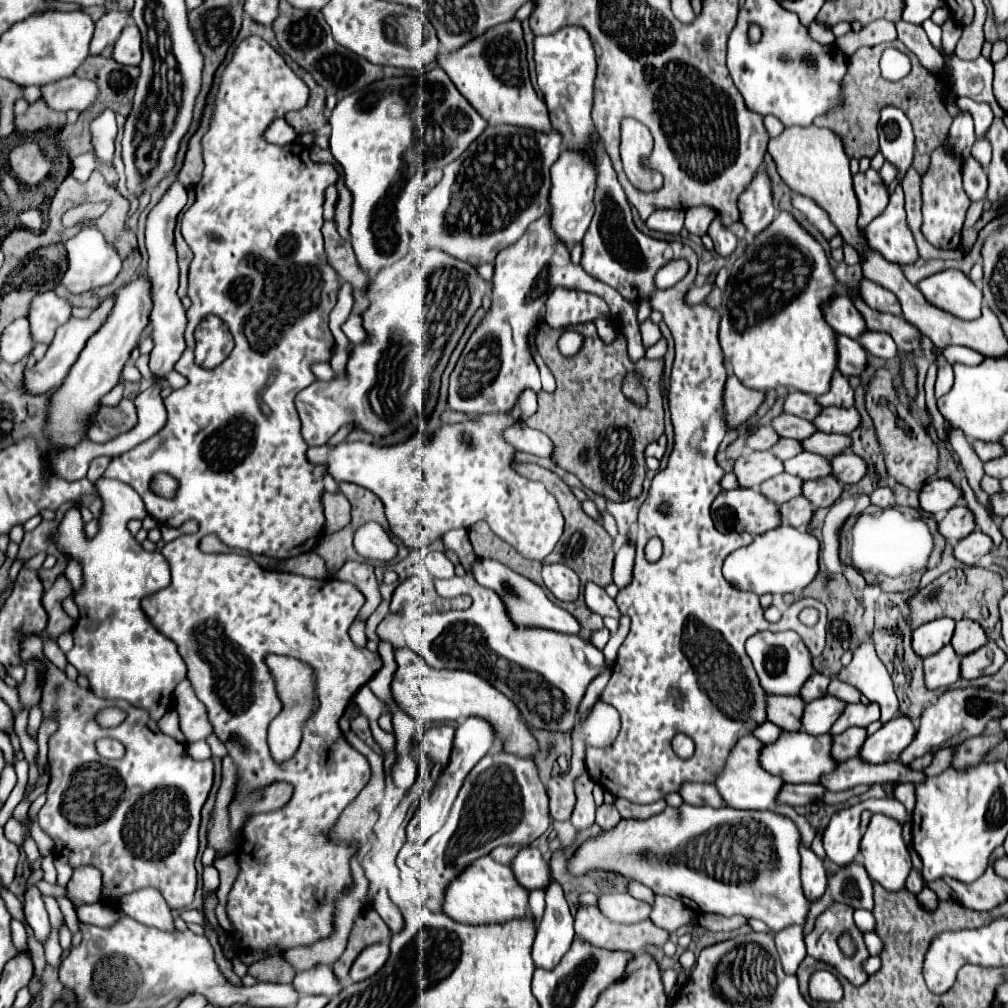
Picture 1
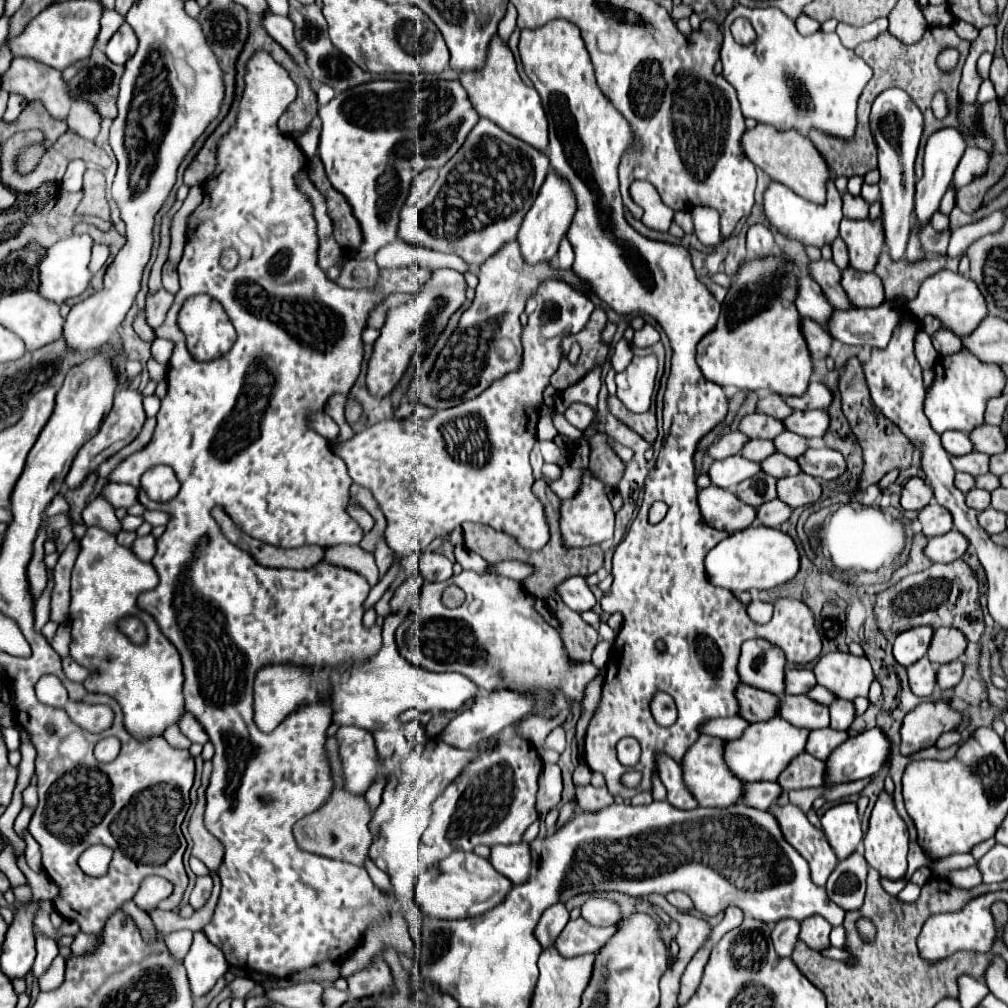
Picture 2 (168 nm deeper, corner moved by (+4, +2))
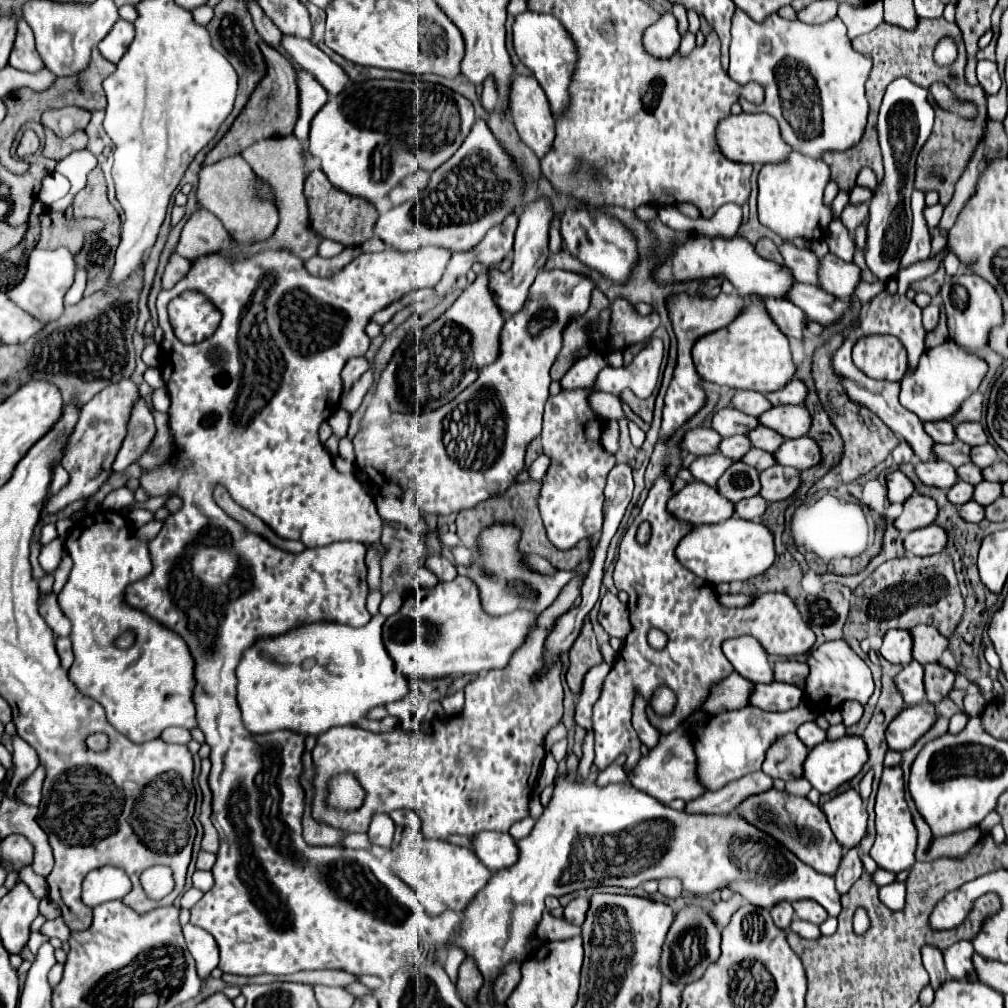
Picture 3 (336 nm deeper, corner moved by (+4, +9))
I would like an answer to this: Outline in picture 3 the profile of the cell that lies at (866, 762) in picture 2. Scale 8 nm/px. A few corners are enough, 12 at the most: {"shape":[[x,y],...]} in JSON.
{"shape":[[863,736],[815,746],[805,778],[829,794],[869,760]]}

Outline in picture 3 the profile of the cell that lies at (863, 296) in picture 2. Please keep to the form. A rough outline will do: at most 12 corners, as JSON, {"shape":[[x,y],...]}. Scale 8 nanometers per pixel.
{"shape":[[827,254],[819,280],[829,294],[847,300],[855,294],[861,268]]}

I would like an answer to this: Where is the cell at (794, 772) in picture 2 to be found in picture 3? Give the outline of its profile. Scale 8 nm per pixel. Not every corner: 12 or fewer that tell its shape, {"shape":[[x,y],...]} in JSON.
{"shape":[[797,734],[769,748],[763,772],[783,782],[803,778],[809,748]]}

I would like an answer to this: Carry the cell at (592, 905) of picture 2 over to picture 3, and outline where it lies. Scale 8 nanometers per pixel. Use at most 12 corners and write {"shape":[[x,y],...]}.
{"shape":[[575,898],[565,908],[571,924],[583,926],[589,898]]}

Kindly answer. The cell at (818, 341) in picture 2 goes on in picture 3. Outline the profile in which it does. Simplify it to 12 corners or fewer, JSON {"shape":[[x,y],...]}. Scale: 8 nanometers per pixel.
{"shape":[[765,298],[769,316],[801,340],[807,316],[791,300]]}

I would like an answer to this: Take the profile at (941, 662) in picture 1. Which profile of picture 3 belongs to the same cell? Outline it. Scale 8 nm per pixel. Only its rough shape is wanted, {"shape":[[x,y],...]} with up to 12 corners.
{"shape":[[911,660],[895,684],[907,706],[925,698],[925,670]]}

